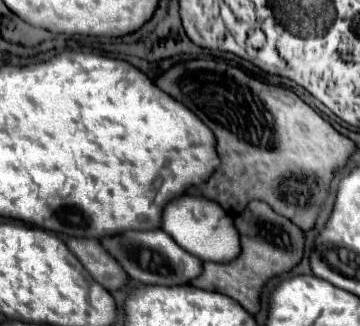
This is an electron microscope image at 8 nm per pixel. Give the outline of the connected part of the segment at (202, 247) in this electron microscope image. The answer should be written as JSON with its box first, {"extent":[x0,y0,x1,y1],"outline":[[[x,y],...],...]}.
{"extent":[162,194,240,262],"outline":[[[182,194],[170,200],[162,210],[162,228],[178,242],[178,246],[192,252],[192,256],[200,260],[228,262],[240,252],[240,238],[232,218],[220,208],[220,204],[202,196]]]}

